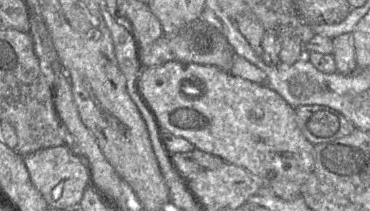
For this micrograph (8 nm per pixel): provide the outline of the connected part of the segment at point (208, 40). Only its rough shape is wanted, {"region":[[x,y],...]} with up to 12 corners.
{"region":[[200,17],[139,47],[146,67],[179,61],[229,72],[235,54]]}

